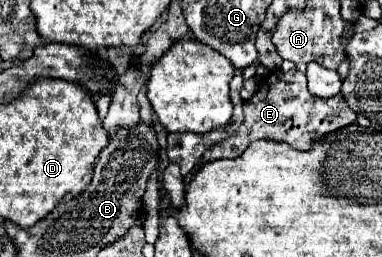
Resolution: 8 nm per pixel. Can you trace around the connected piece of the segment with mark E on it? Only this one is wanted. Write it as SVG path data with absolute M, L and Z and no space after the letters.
M273 70L259 84L259 90L249 100L243 102L243 112L245 112L245 118L241 126L229 138L211 146L201 158L203 164L219 160L219 158L237 158L247 150L249 142L255 142L255 140L287 142L289 146L297 150L309 150L313 148L315 142L323 140L327 134L339 128L345 128L357 120L355 112L349 108L349 104L345 102L341 94L331 96L331 98L313 96L307 90L305 74L301 74L299 70L289 70L289 72Z

